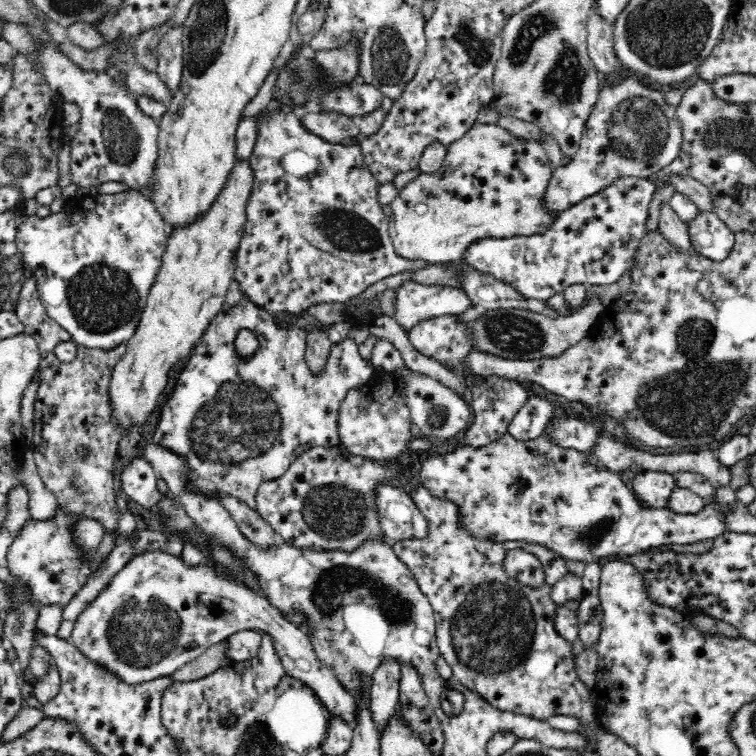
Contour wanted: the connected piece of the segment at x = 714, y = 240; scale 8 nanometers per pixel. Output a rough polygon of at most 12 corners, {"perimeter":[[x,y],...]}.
{"perimeter":[[712,211],[687,223],[698,255],[724,260],[735,232]]}

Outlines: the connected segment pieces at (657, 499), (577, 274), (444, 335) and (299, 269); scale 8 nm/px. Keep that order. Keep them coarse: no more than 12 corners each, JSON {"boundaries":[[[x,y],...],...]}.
{"boundaries":[[[658,471],[632,475],[633,493],[651,508],[668,508],[673,476]],[[618,177],[463,259],[527,298],[621,282],[658,185]],[[460,313],[407,329],[415,352],[470,381],[476,351]],[[255,117],[233,280],[273,315],[404,261],[360,145]]]}

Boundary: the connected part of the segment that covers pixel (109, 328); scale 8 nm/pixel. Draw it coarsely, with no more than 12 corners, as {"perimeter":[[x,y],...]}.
{"perimeter":[[140,190],[18,214],[18,258],[86,348],[134,334],[171,231]]}

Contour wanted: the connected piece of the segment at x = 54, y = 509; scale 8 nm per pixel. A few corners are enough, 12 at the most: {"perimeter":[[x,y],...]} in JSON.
{"perimeter":[[25,447],[19,468],[34,520],[56,520],[56,495],[50,492]]}

